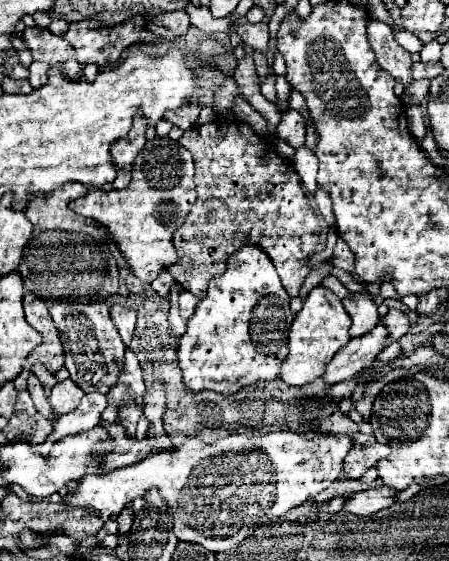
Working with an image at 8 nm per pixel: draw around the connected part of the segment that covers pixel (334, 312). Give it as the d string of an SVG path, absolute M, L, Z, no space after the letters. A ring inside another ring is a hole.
M315 286L303 302L301 312L297 312L289 330L289 356L281 366L281 378L291 386L303 386L319 378L331 358L349 342L351 318L345 312L341 300L323 286Z

